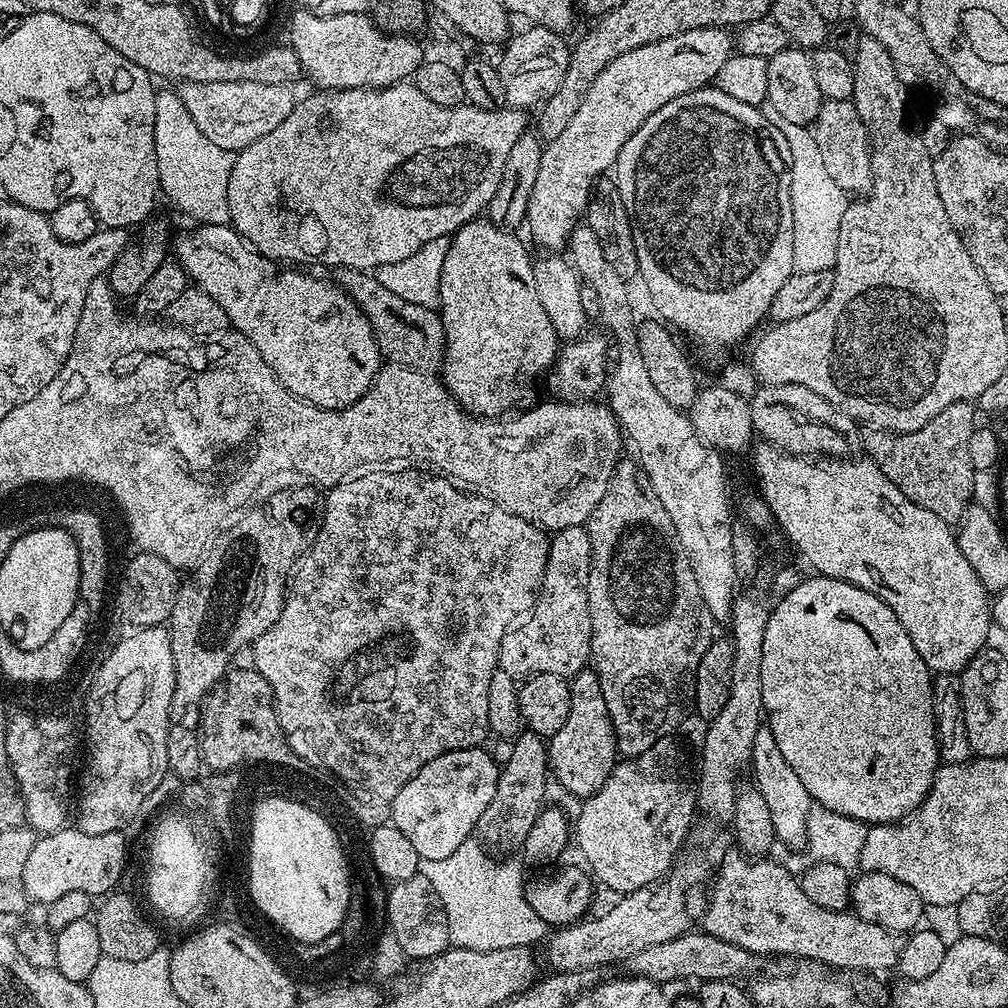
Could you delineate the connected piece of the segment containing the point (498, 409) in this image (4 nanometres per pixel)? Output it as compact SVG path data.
M487 218L466 222L448 240L446 262L440 274L438 311L445 342L442 379L457 404L477 418L504 418L533 407L538 400L536 383L547 377L562 347L538 298L533 257L528 257L516 235L515 231L499 228Z

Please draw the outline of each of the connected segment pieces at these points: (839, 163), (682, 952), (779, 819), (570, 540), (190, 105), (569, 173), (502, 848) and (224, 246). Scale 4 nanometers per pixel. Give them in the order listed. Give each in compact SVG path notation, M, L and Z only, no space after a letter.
M824 100L810 127L830 178L838 182L843 192L867 193L872 186L872 145L868 143L868 131L851 100Z
M689 930L670 942L658 942L658 946L646 946L646 950L638 950L638 954L627 960L626 968L631 975L652 980L661 986L668 986L671 980L688 979L696 980L695 982L705 980L740 982L743 981L743 976L751 977L757 971L756 960L757 953L742 946L722 942L722 938L714 938L703 930Z
M761 726L754 734L750 772L756 775L755 788L762 794L762 798L766 798L766 806L770 810L770 819L774 822L777 841L781 845L784 843L788 848L807 849L806 818L810 814L814 801L806 786L802 786L802 778L798 778L798 774L790 770L790 762L786 762L778 741L766 726Z
M585 525L566 526L551 537L548 565L534 603L527 613L528 621L509 628L500 643L499 671L517 678L538 674L558 674L571 678L589 667L593 659L588 597L588 567L591 564L592 547Z
M185 80L179 85L178 91L186 110L190 110L194 118L194 126L198 126L198 130L202 130L202 134L206 134L206 138L210 138L214 146L222 146L222 150L233 154L240 153L246 146L258 142L258 138L270 134L270 130L282 126L282 122L290 118L290 114L296 109L298 103L297 97L292 97L293 89L286 84L266 86L266 82L190 82Z
M699 28L686 30L682 34L674 34L670 38L662 38L658 42L650 42L646 46L638 46L638 50L630 50L594 78L590 90L582 98L582 106L578 106L578 114L570 121L570 126L558 134L558 138L544 144L542 166L538 166L538 179L534 181L534 194L530 194L530 206L526 228L532 231L532 236L541 244L544 250L564 250L568 247L568 238L581 223L585 215L589 195L601 174L615 165L618 154L624 143L635 134L666 102L674 102L687 92L699 88L708 88L716 79L716 75L726 64L726 60L734 53L734 40L726 28Z
M525 729L513 741L514 753L511 759L501 767L494 798L490 798L490 806L482 810L482 818L478 818L474 829L479 843L496 854L512 854L515 853L512 852L515 848L517 851L527 844L530 830L545 807L544 792L546 782L550 779L547 743L543 737Z
M231 223L227 224L200 224L192 226L189 232L175 233L174 236L174 256L180 263L185 272L188 273L189 281L195 287L201 288L206 294L210 294L210 298L214 298L214 302L218 302L218 306L222 306L222 310L226 310L228 315L228 323L235 331L242 333L247 340L254 346L254 350L258 350L258 354L262 354L262 358L266 362L266 366L270 366L270 370L276 375L280 385L300 400L306 401L319 408L345 408L354 402L358 402L358 398L362 398L366 394L366 390L372 384L372 379L376 377L376 373L382 367L382 357L376 339L372 333L370 322L362 314L362 310L358 310L358 306L348 295L343 292L335 283L323 284L316 276L307 276L304 270L296 270L300 272L287 272L287 267L281 266L277 261L266 258L261 252L257 252L255 248L249 246L245 241L240 239L240 235L236 233L236 229Z

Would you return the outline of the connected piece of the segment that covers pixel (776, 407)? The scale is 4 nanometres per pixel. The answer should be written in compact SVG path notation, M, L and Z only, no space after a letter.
M760 384L757 389L750 396L752 427L757 437L775 448L791 452L793 456L823 454L828 458L848 458L861 443L856 421L826 402L826 398L814 394L814 390L793 384Z

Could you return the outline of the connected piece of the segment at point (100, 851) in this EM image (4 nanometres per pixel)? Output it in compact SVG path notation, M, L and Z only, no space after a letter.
M65 826L60 831L41 835L27 859L22 877L29 901L36 903L37 900L40 906L47 906L54 902L54 898L73 890L82 890L93 898L111 893L119 885L116 883L128 860L128 844L124 836L123 831L86 834L76 826Z

